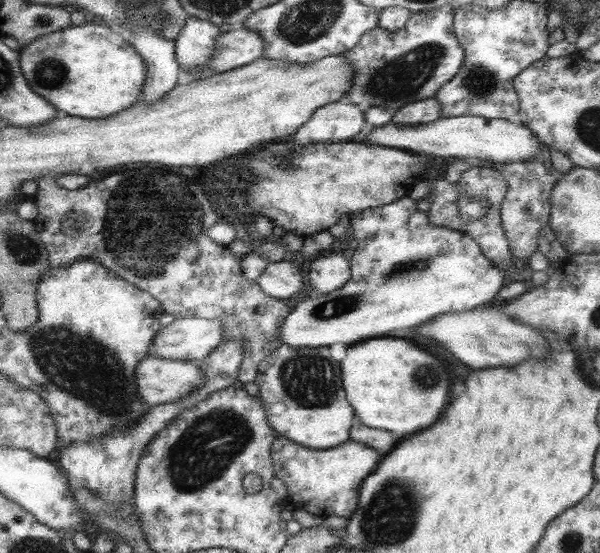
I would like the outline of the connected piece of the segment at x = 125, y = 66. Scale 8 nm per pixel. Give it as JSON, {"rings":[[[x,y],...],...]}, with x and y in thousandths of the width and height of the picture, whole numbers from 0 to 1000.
{"rings":[[[173,43],[118,45],[33,87],[33,123],[52,161],[82,183],[97,204],[172,215],[220,193],[237,172],[242,108],[217,74],[215,52],[187,52]]]}

